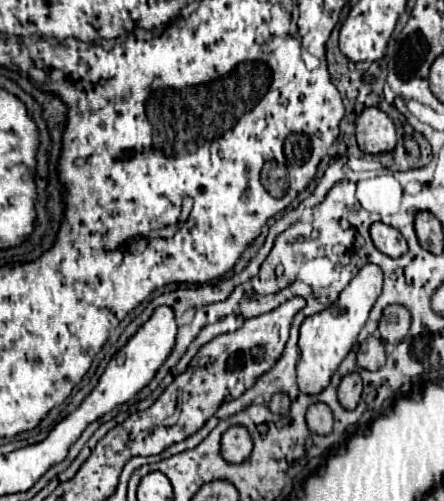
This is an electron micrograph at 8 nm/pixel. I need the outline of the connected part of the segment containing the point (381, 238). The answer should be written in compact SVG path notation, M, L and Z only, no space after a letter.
M375 222L371 226L371 238L377 250L391 258L399 258L407 252L407 240L401 236L401 232L383 222Z

